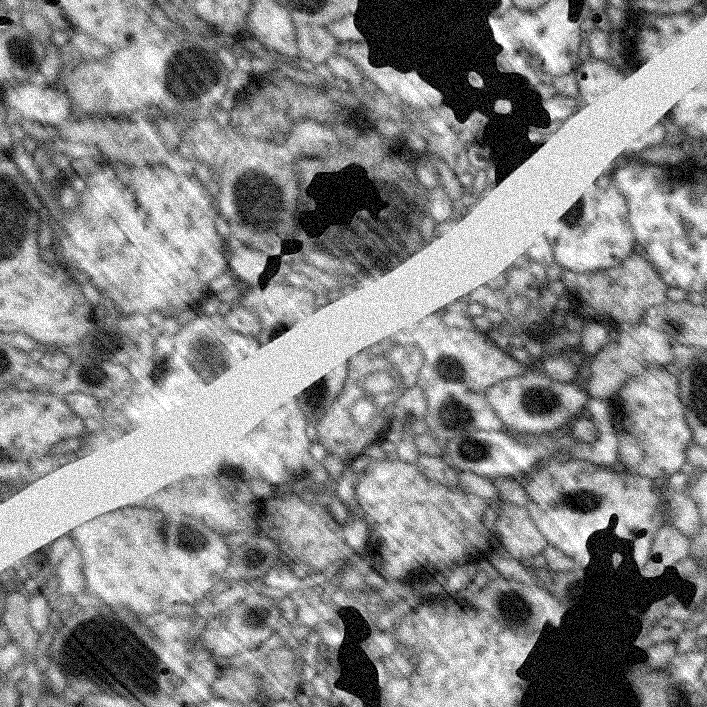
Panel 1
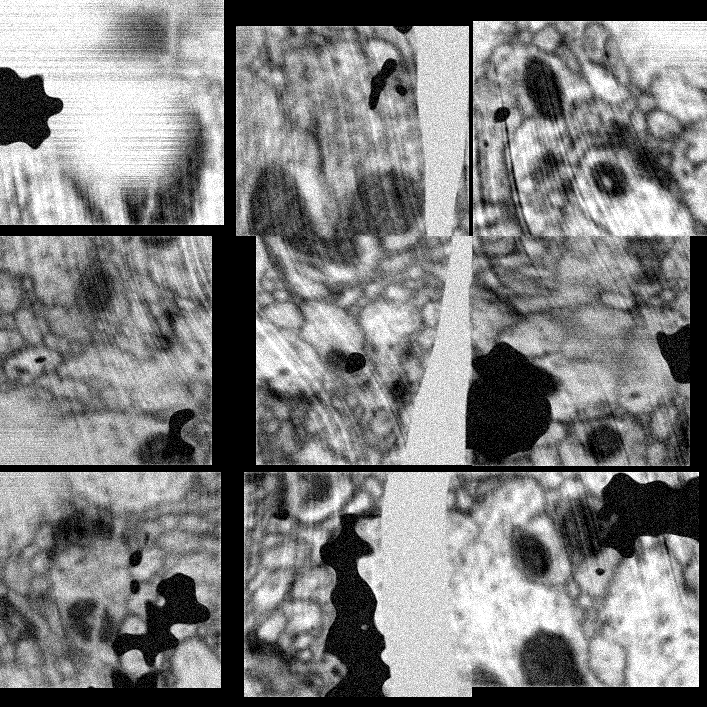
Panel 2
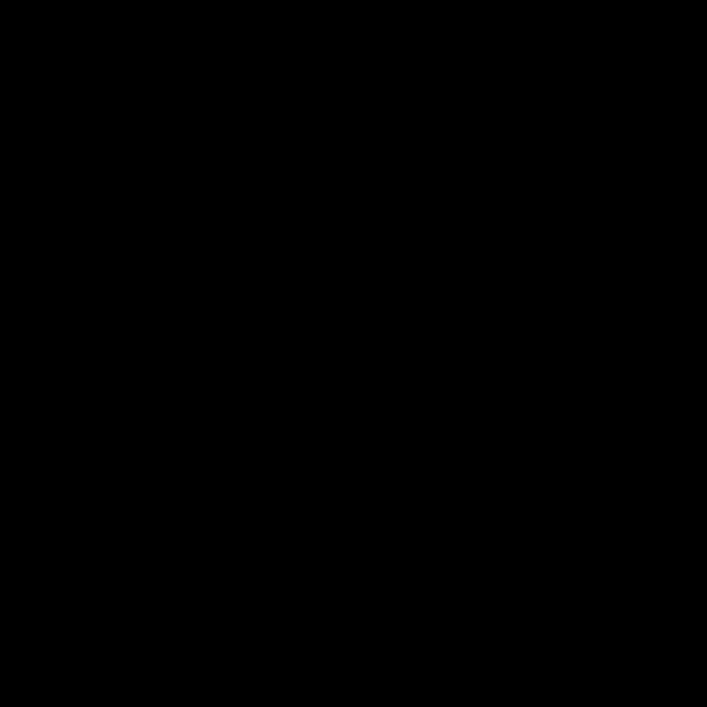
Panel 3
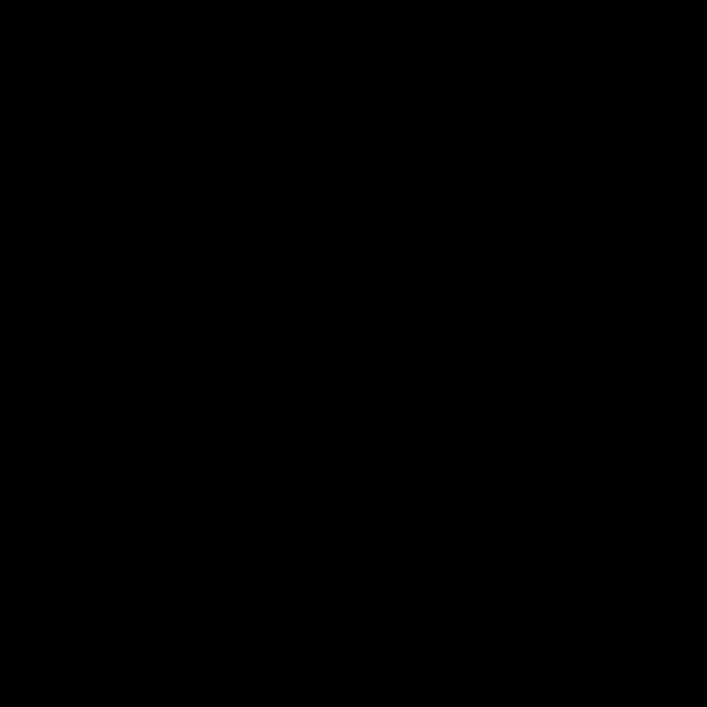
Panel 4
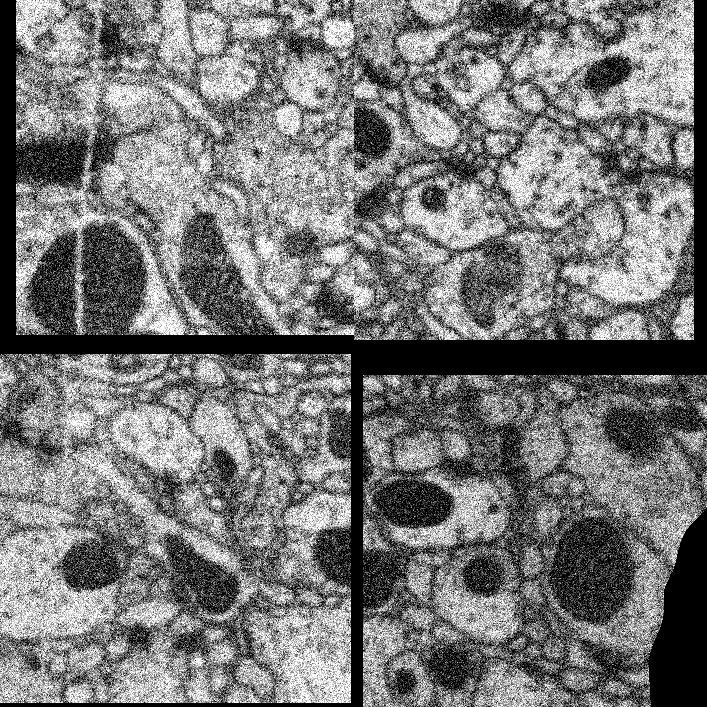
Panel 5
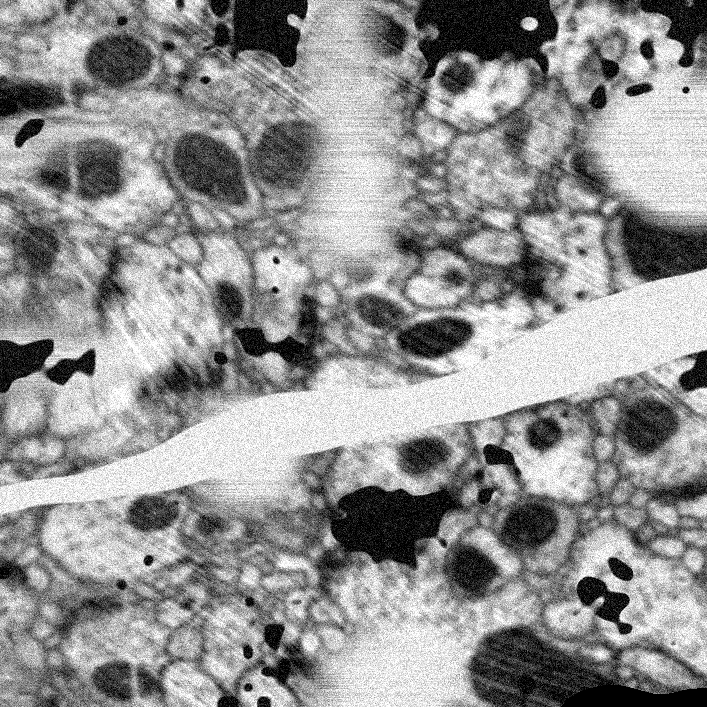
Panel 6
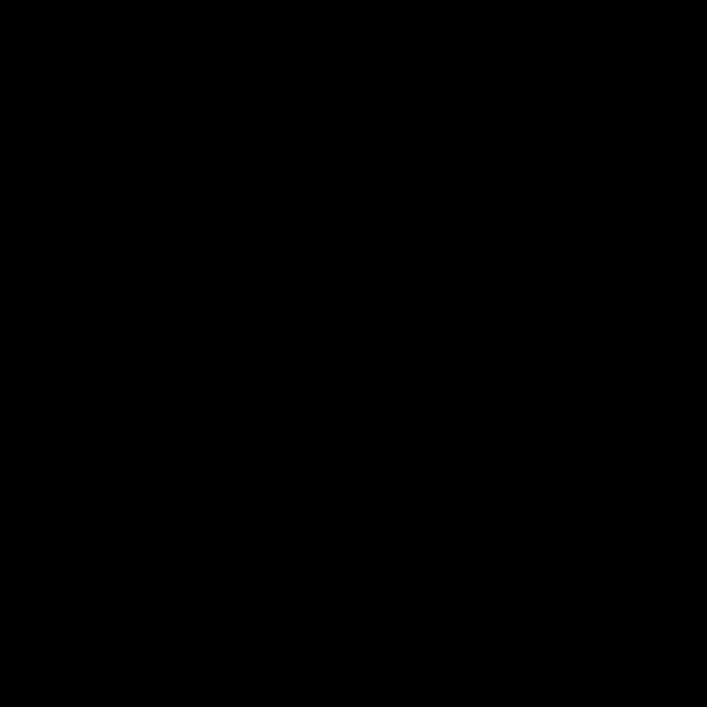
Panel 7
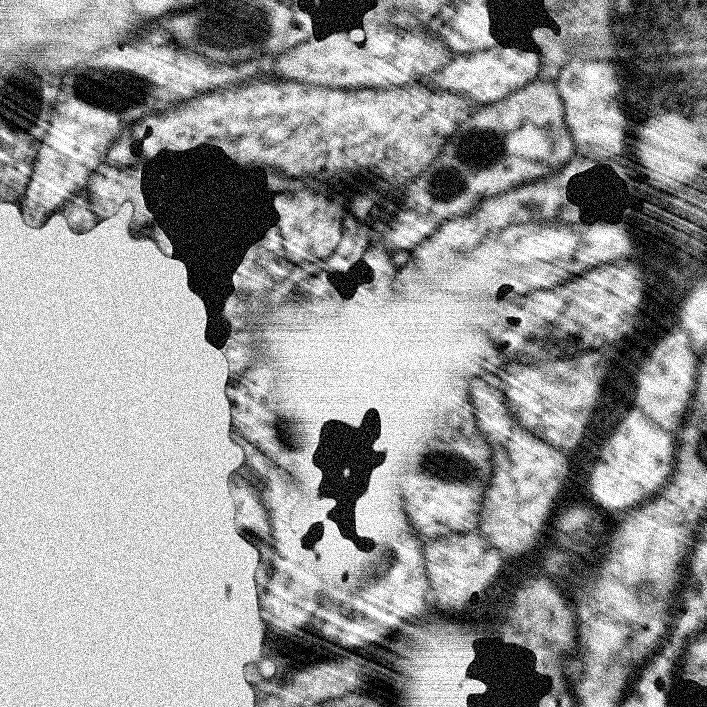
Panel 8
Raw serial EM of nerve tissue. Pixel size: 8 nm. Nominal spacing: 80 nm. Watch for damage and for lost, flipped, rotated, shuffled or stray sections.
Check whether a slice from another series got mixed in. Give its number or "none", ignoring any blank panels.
8

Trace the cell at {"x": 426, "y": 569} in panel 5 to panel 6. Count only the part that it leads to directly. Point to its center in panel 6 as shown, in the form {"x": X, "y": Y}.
{"x": 500, "y": 470}

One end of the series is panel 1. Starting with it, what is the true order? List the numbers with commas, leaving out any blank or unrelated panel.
1, 6, 2, 5

